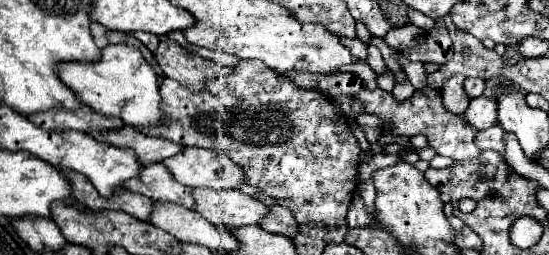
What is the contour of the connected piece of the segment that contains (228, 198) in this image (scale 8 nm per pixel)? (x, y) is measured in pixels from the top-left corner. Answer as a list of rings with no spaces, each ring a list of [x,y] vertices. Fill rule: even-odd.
[[[193,188],[193,198],[197,200],[195,212],[217,226],[239,228],[247,224],[257,224],[265,216],[265,204],[245,196],[237,190],[211,190]]]

